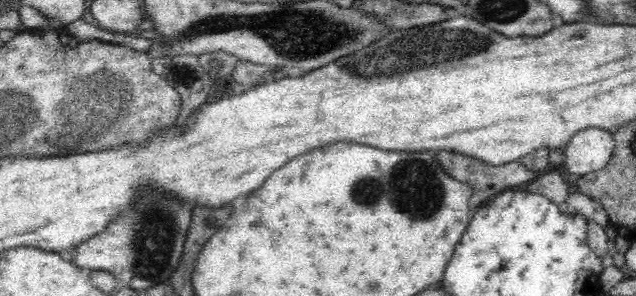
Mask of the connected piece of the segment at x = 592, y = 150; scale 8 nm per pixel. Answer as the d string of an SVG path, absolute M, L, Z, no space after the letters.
M582 129L566 145L566 169L578 177L600 171L608 165L614 149L612 133L605 129Z

